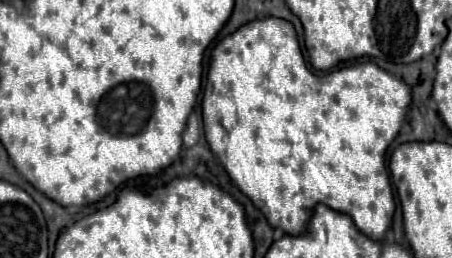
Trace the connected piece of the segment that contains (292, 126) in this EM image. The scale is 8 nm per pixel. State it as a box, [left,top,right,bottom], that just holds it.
[201,17,411,239]

